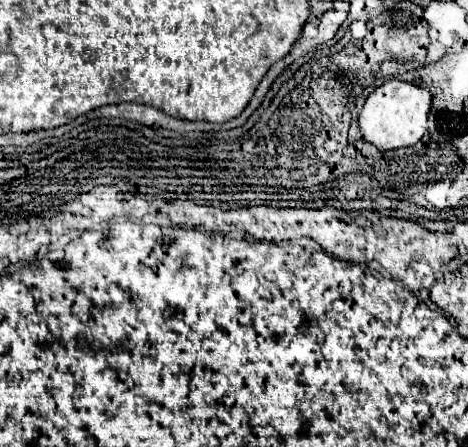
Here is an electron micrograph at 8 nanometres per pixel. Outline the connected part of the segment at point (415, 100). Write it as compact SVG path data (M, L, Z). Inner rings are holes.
M387 81L367 97L363 111L359 113L359 129L365 141L377 145L377 149L381 151L411 147L427 131L427 117L429 117L431 103L433 103L433 95L429 89L405 81Z

